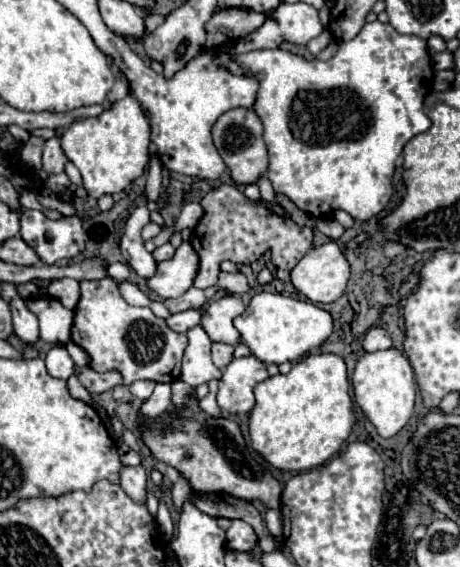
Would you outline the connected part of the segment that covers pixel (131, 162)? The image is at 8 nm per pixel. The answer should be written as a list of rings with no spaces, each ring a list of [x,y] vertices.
[[[131,94],[117,100],[113,108],[105,110],[95,118],[73,122],[61,134],[61,148],[65,156],[79,168],[83,176],[83,186],[87,194],[93,198],[121,192],[133,180],[137,180],[149,164],[149,144],[151,144],[149,120],[139,100],[133,98]]]

